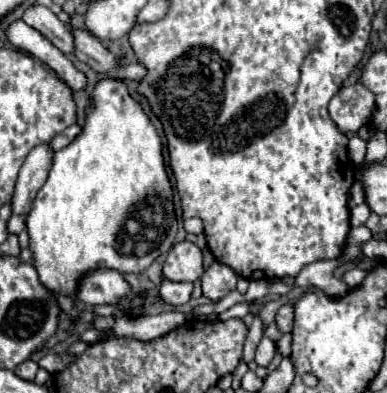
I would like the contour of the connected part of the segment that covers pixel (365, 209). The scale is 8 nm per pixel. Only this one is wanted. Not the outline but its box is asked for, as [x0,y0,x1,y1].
[350,203,371,227]

